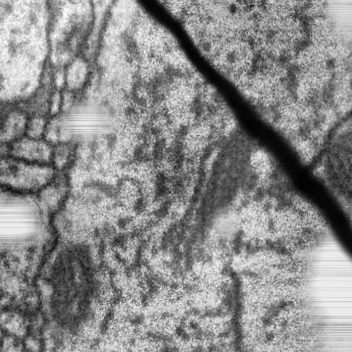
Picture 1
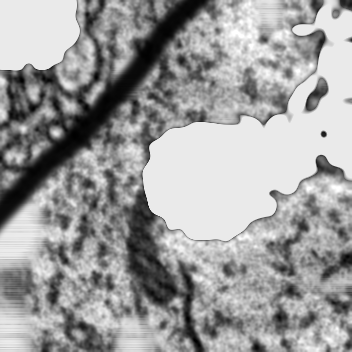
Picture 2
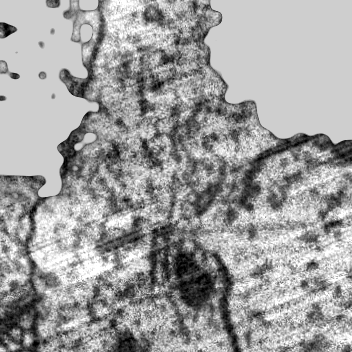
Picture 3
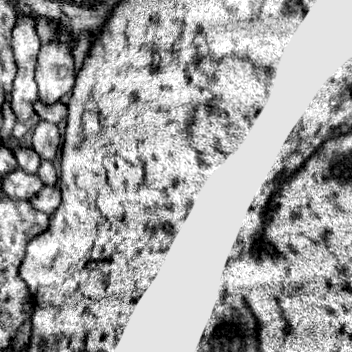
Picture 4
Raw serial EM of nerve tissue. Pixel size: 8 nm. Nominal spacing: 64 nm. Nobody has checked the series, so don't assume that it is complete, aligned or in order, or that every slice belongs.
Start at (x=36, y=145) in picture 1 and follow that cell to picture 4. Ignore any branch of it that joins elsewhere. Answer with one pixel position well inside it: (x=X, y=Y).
(x=19, y=185)

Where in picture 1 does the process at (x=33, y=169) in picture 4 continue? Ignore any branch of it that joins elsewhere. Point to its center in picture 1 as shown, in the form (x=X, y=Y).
(x=60, y=131)

